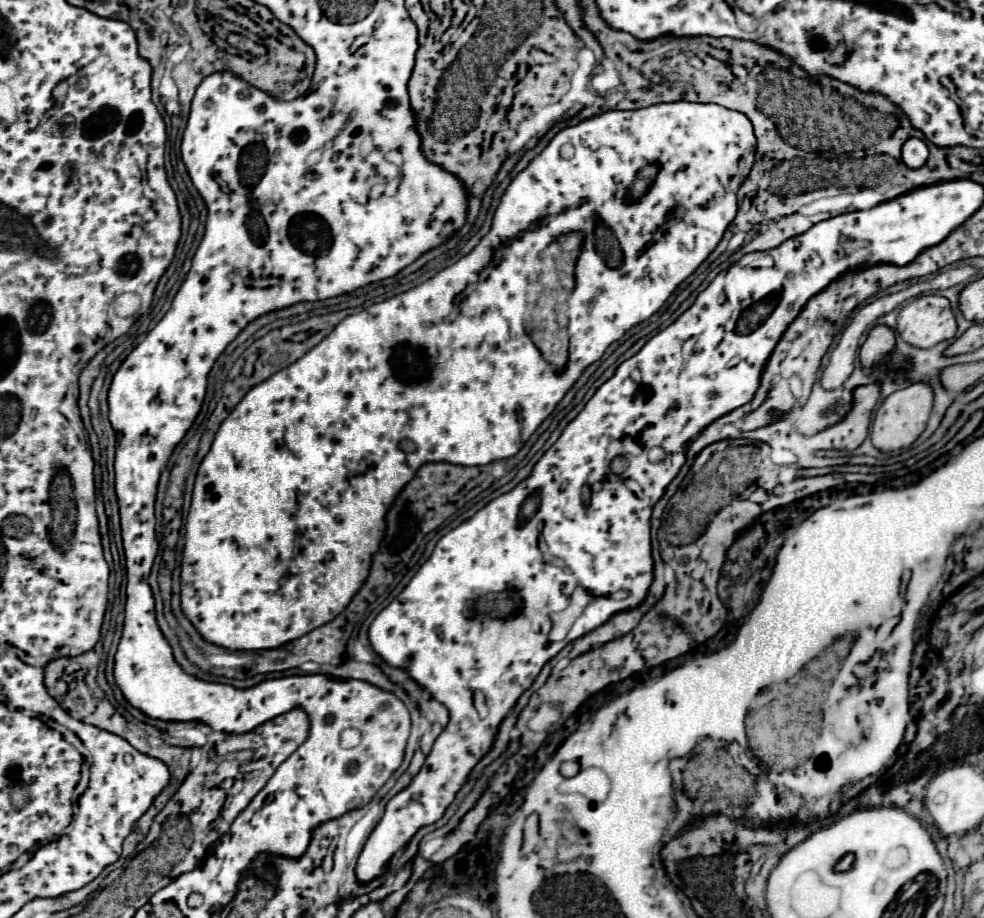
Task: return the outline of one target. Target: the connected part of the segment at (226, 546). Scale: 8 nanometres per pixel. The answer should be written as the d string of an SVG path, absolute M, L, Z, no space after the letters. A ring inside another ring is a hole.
M679 100L679 102L669 102L669 104L653 104L647 108L639 108L639 110L607 110L603 114L597 114L593 118L581 120L575 126L567 126L561 132L557 132L553 136L553 140L543 148L543 152L539 156L535 156L525 170L521 170L505 188L499 206L495 208L493 214L493 224L487 236L481 238L481 242L461 260L457 260L455 264L443 268L441 272L437 272L433 278L425 280L423 284L397 294L385 302L373 304L353 316L347 316L341 324L335 326L335 330L321 340L313 350L309 350L303 358L299 358L295 364L279 370L277 374L273 374L271 378L267 378L265 382L253 386L253 390L249 390L245 394L245 398L233 408L233 412L223 420L219 432L215 434L215 440L211 444L209 454L203 458L197 478L195 478L195 488L193 488L193 500L191 500L191 508L189 508L189 516L187 516L187 526L185 526L185 548L183 548L183 560L181 560L181 608L183 614L193 622L193 626L197 626L197 632L211 644L227 648L227 650L271 650L277 648L285 642L291 642L295 638L305 636L307 632L323 626L325 622L333 620L337 614L341 614L345 610L345 606L351 602L351 598L357 594L357 590L361 588L361 584L365 582L369 568L371 568L371 558L379 548L379 542L383 538L385 532L385 514L393 502L393 498L403 490L403 486L415 476L415 472L419 470L419 466L423 466L425 462L449 462L449 464L459 464L459 466L483 466L495 460L503 460L503 458L511 458L515 456L523 444L529 440L529 436L537 430L537 426L551 416L551 412L555 410L555 406L563 400L563 396L571 390L571 386L579 380L579 376L583 374L583 370L597 362L605 350L609 348L611 342L619 340L631 326L647 320L649 316L653 316L665 302L667 298L675 292L675 288L687 278L691 276L699 264L715 250L715 246L721 242L727 226L733 222L735 214L737 214L737 196L735 192L739 190L739 186L743 184L743 180L749 176L751 166L755 160L755 134L753 134L753 124L749 122L749 118L741 112L735 110L727 110L723 106L717 104L699 104L699 102L687 102L687 100ZM563 144L571 144L575 154L573 158L561 158L561 146ZM657 162L661 164L661 172L655 178L653 186L649 188L649 192L643 196L643 200L639 200L637 204L627 204L625 196L629 186L633 184L637 172L651 164ZM655 198L679 198L681 204L685 206L685 216L681 222L677 222L675 226L671 226L663 240L659 242L651 242L655 236ZM563 232L583 232L585 234L585 244L583 244L583 252L577 260L575 266L575 289L573 290L569 303L572 313L569 313L570 325L571 323L581 323L581 334L578 336L571 335L569 339L569 364L563 372L553 370L553 366L543 360L541 352L537 350L537 346L531 342L531 338L525 334L523 324L519 324L519 320L515 318L513 322L509 320L507 328L505 324L501 326L501 322L487 322L487 314L485 314L485 306L489 298L495 298L495 288L493 290L485 290L485 282L481 280L483 270L493 262L493 258L499 256L499 250L507 244L509 248L501 250L503 258L523 258L525 250L543 250L551 238L563 234ZM597 232L601 232L601 256L597 254ZM411 342L411 344L419 344L425 346L427 354L429 354L429 362L431 362L431 376L421 380L421 382L413 382L413 384L405 384L401 380L397 380L393 376L391 370L391 354L393 348ZM403 438L411 438L417 444L417 452L413 454L405 454L397 448L399 440Z

